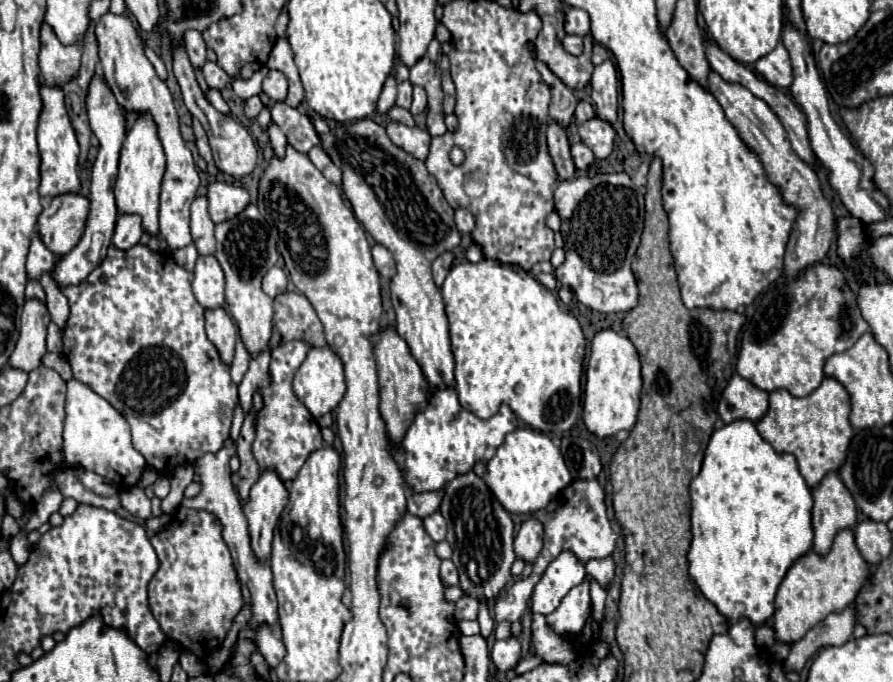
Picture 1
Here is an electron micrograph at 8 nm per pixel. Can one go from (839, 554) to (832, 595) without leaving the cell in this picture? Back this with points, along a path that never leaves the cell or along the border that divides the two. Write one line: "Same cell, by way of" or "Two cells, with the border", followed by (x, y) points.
Same cell, by way of (834, 575)

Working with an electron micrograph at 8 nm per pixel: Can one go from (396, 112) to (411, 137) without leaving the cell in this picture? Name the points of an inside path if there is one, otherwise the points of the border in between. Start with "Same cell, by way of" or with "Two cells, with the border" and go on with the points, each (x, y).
Two cells, with the border (386, 120), (395, 120), (396, 122), (401, 122), (402, 124), (405, 124), (409, 127), (414, 127), (415, 125), (419, 124)

